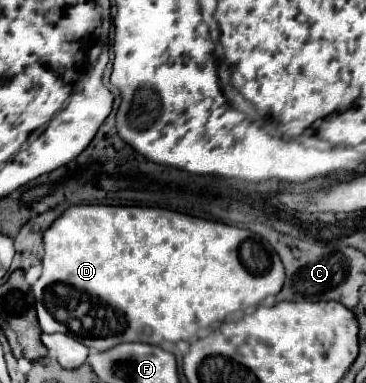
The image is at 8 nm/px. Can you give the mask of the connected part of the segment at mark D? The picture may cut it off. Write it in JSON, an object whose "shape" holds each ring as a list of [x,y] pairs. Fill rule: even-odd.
{"shape":[[[70,206],[46,232],[44,232],[44,258],[42,258],[42,264],[44,264],[44,270],[42,270],[42,276],[32,284],[32,292],[34,292],[34,298],[36,298],[36,312],[38,312],[38,322],[40,322],[40,328],[42,332],[46,334],[54,334],[54,332],[62,332],[62,334],[70,334],[74,338],[78,338],[84,346],[88,346],[90,350],[110,350],[110,346],[118,346],[122,342],[150,342],[150,344],[160,344],[162,340],[166,342],[178,342],[178,340],[188,340],[190,336],[194,336],[200,328],[210,326],[215,322],[223,321],[232,312],[238,312],[238,310],[246,310],[250,306],[258,306],[258,302],[262,302],[266,296],[270,294],[278,294],[278,290],[282,288],[284,284],[284,266],[282,262],[278,260],[278,254],[274,252],[274,248],[258,234],[250,232],[250,230],[242,230],[242,228],[236,228],[236,226],[228,226],[228,224],[222,224],[222,222],[212,222],[212,220],[202,220],[202,218],[194,218],[194,216],[188,216],[188,214],[180,214],[180,212],[174,212],[174,210],[166,210],[166,208],[152,208],[152,206]]]}

